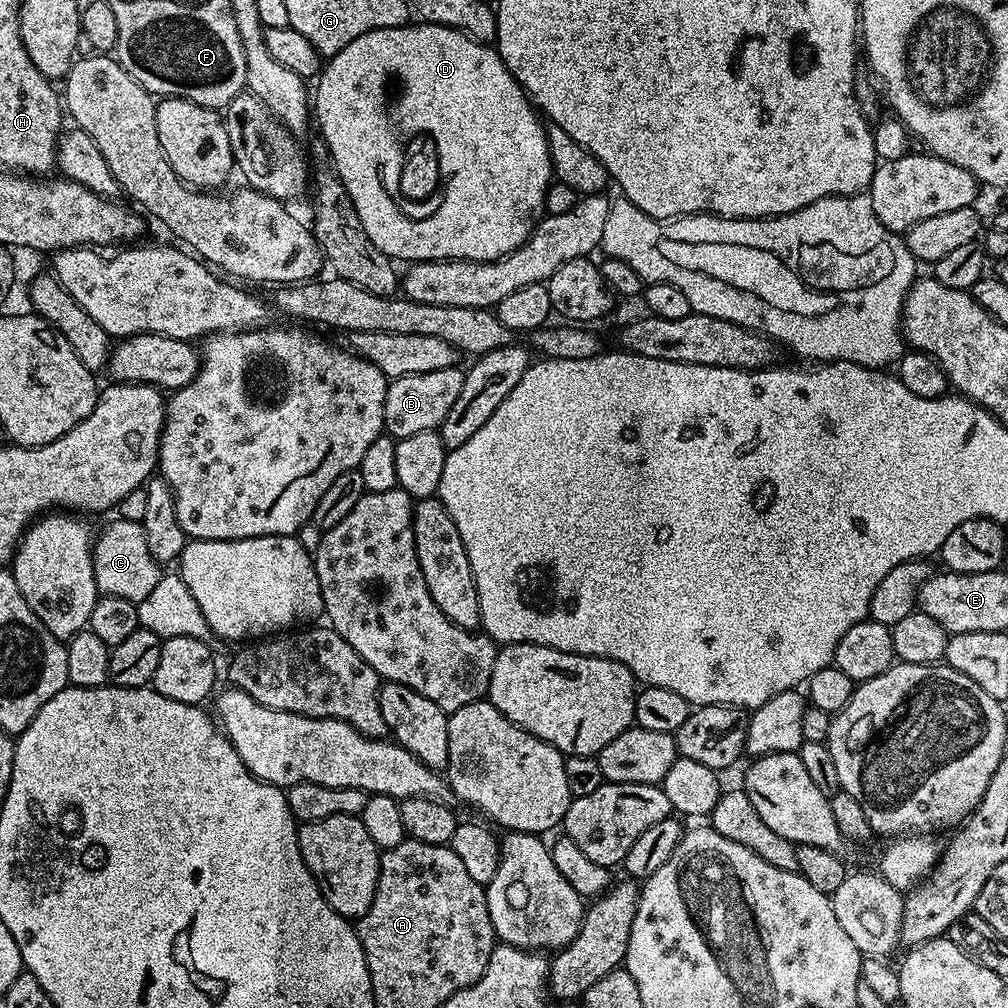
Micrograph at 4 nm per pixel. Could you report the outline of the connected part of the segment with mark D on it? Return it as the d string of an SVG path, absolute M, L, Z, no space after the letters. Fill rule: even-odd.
M409 22L400 28L383 28L382 30L370 30L354 42L350 42L338 54L334 54L323 65L318 79L314 84L314 120L320 123L319 135L329 148L332 156L333 166L342 182L345 184L346 192L352 199L352 206L358 212L366 237L382 254L392 257L393 261L419 262L421 260L501 260L518 250L528 240L529 234L538 223L538 217L544 212L544 199L548 193L548 185L553 183L552 163L550 162L550 150L548 149L548 134L546 124L538 115L533 101L530 99L524 87L510 74L510 70L504 65L504 59L496 51L495 47L481 44L478 40L460 32L450 26L441 24L430 24L427 22ZM392 80L396 83L396 97L392 100ZM412 132L424 132L430 140L438 142L442 159L450 170L446 182L439 185L440 200L437 204L419 204L418 201L403 200L405 185L396 181L398 174L398 157L400 151L398 146L402 143L402 137Z

